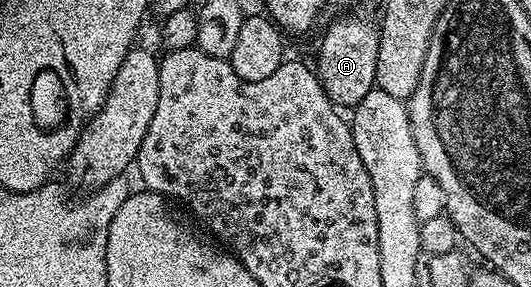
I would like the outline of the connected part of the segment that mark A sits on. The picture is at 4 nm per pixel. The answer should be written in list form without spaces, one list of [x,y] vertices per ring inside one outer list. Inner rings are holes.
[[[340,17],[325,31],[320,41],[320,62],[315,62],[314,68],[333,105],[354,107],[375,86],[379,38],[377,22],[364,17]]]

